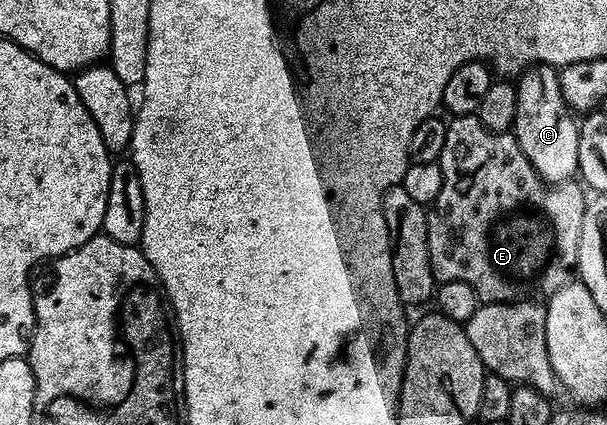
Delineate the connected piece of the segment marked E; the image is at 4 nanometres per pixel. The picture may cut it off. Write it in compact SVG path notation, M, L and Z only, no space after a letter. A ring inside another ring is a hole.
M476 115L455 117L447 124L444 151L437 162L444 175L444 187L440 187L440 195L428 209L428 251L435 282L468 283L482 303L512 301L525 294L526 284L536 280L538 272L553 261L577 266L587 190L574 179L547 185L520 151L513 132L488 131Z

